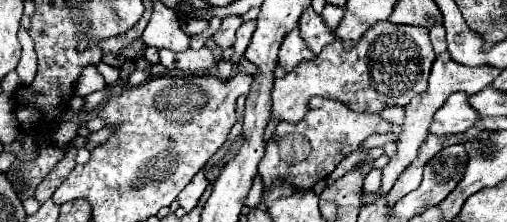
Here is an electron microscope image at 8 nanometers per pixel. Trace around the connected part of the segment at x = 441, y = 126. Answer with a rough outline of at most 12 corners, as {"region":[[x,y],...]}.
{"region":[[457,91],[435,113],[429,133],[463,133],[481,115]]}

